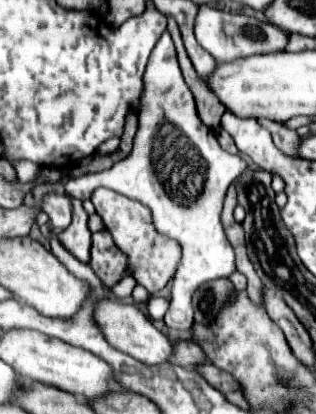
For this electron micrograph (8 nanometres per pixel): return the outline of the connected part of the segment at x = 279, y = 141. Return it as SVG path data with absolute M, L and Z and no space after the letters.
M262 120L262 126L270 130L274 144L276 144L284 154L288 154L288 156L298 156L296 146L298 146L298 142L300 142L300 136L298 136L292 128L288 128L286 124L270 122L270 120Z

